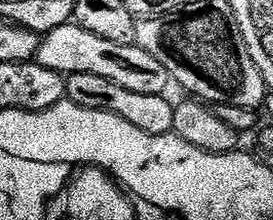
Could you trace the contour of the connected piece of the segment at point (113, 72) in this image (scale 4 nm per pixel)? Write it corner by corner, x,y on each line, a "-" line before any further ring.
75,24
54,28
54,32
43,35
34,60
42,68
50,68
65,76
82,72
106,76
106,80
114,80
114,84
122,84
122,88
130,88
130,92
146,92
146,96
169,93
170,79
166,68
162,68
150,52
138,45
113,44
110,40
102,40
102,36
94,36
94,32
86,32
86,28

